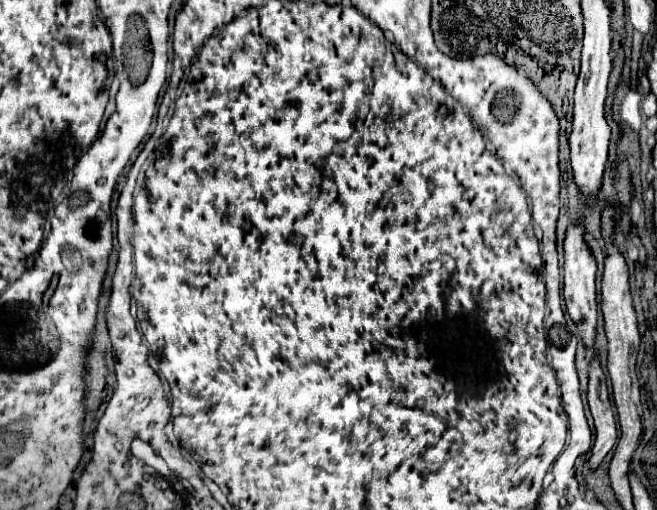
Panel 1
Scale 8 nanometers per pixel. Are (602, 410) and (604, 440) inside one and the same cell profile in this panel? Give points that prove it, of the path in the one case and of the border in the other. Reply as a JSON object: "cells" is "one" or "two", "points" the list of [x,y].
{"cells":"one","points":[[603,425]]}

